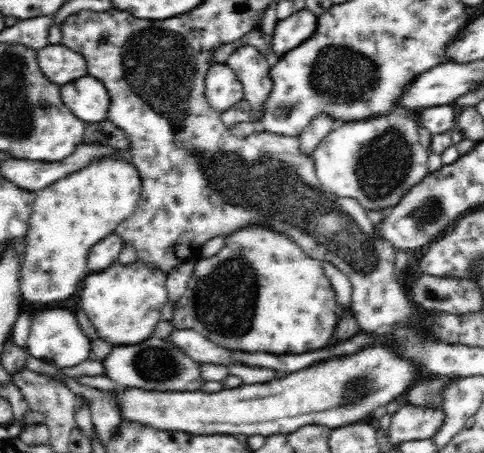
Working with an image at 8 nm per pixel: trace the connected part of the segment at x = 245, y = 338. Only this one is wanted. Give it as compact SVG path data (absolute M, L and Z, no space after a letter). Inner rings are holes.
M250 226L226 236L224 248L211 257L196 257L192 274L182 296L182 329L188 328L226 350L264 352L264 354L298 354L330 345L332 328L340 310L335 290L323 270L323 261L301 251L289 238L267 226Z

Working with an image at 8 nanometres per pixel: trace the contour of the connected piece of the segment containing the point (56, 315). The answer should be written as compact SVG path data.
M45 308L36 313L27 338L27 347L32 356L50 362L57 368L76 366L88 360L88 354L92 352L90 344L93 340L82 331L75 313L66 308L52 308L52 310Z

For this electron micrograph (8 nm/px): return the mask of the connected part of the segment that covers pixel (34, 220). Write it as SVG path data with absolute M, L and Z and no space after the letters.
M118 153L94 157L91 163L59 178L46 188L35 191L35 203L28 222L28 244L23 248L24 266L20 268L19 289L28 302L60 302L77 296L83 287L82 274L90 248L105 236L115 232L138 206L141 199L142 179L131 160Z

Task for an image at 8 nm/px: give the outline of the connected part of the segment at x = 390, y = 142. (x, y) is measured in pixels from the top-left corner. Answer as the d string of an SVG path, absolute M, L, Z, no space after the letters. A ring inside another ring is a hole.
M402 110L339 124L312 152L320 183L340 198L356 199L365 209L393 207L429 173L429 151L420 142L419 128L416 113Z

